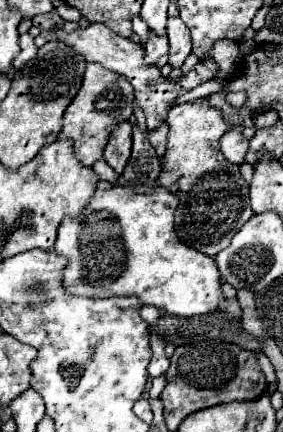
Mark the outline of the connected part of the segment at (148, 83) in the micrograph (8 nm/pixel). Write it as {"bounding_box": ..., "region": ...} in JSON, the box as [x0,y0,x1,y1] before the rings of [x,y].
{"bounding_box":[52,23,218,129],"region":[[[98,23],[98,25],[88,25],[86,29],[78,29],[72,33],[60,31],[60,29],[52,29],[52,33],[60,39],[64,39],[64,43],[68,43],[70,47],[74,47],[76,51],[80,51],[88,63],[100,63],[102,67],[116,71],[120,75],[124,75],[132,87],[134,87],[134,97],[140,103],[144,115],[146,115],[146,125],[148,129],[158,129],[162,125],[162,121],[166,121],[166,113],[170,111],[172,105],[176,105],[176,99],[188,91],[192,91],[194,87],[202,85],[208,79],[214,79],[218,73],[218,65],[214,63],[214,59],[206,59],[200,61],[192,71],[184,73],[178,79],[168,79],[160,73],[160,67],[156,63],[146,63],[144,61],[144,47],[140,43],[134,43],[126,37],[120,37],[116,33],[112,33],[112,29],[108,29],[106,25]]]}

